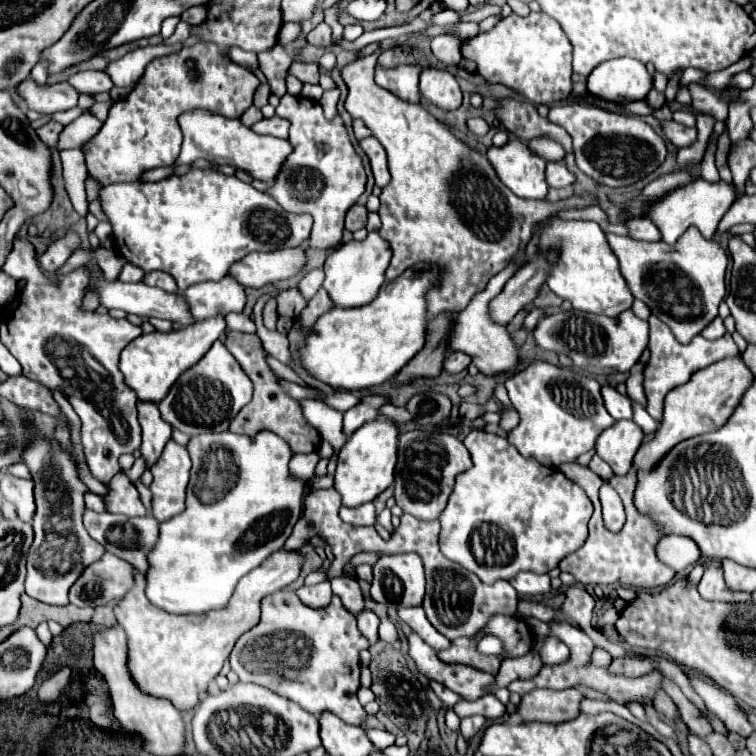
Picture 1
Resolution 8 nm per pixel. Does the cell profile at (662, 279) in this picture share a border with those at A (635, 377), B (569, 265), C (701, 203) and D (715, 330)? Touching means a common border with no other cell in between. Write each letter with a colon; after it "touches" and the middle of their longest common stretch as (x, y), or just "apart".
A: apart
B: touches (618, 266)
C: touches (685, 232)
D: touches (709, 323)

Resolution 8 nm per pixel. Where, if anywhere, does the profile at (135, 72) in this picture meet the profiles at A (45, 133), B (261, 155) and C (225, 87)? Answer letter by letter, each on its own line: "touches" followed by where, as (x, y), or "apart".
A: apart
B: apart
C: touches (158, 57)

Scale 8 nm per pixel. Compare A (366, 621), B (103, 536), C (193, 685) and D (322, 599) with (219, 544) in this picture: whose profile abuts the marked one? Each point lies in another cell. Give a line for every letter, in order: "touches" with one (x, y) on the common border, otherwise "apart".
A: apart
B: touches (151, 548)
C: touches (207, 610)
D: apart

